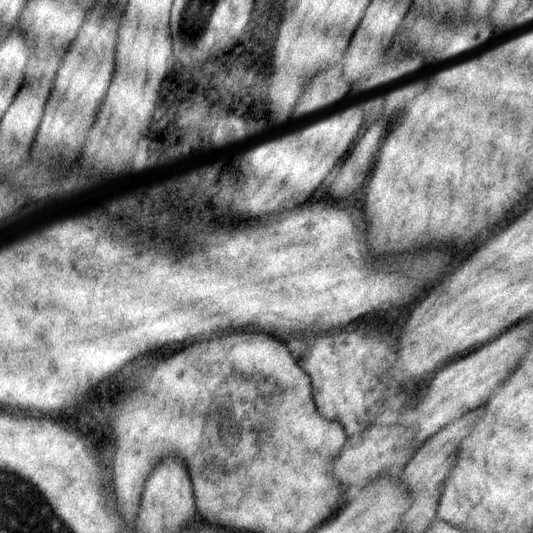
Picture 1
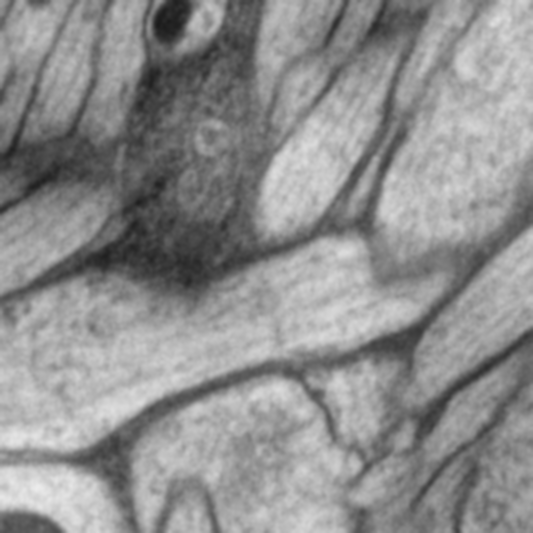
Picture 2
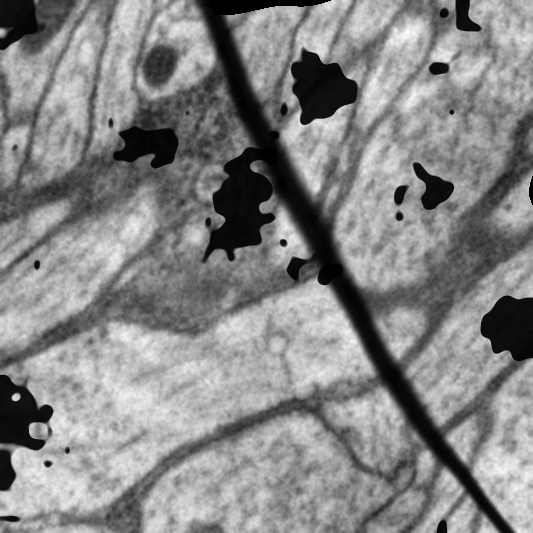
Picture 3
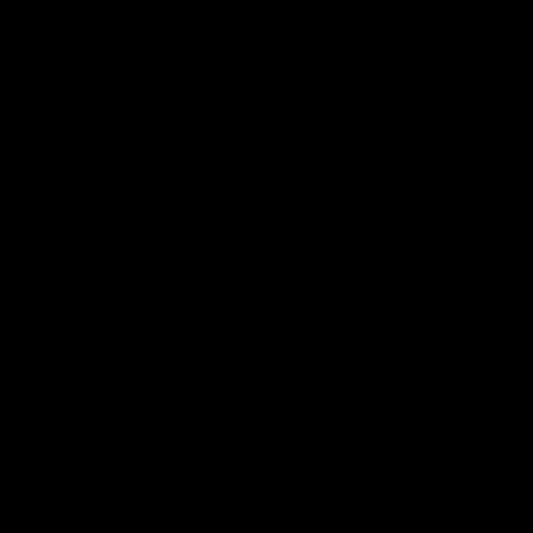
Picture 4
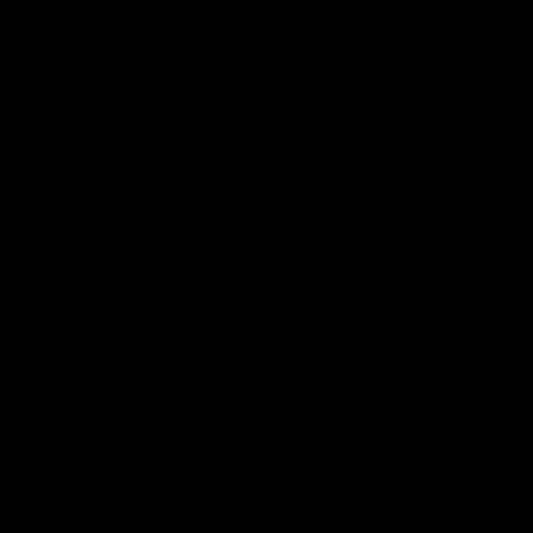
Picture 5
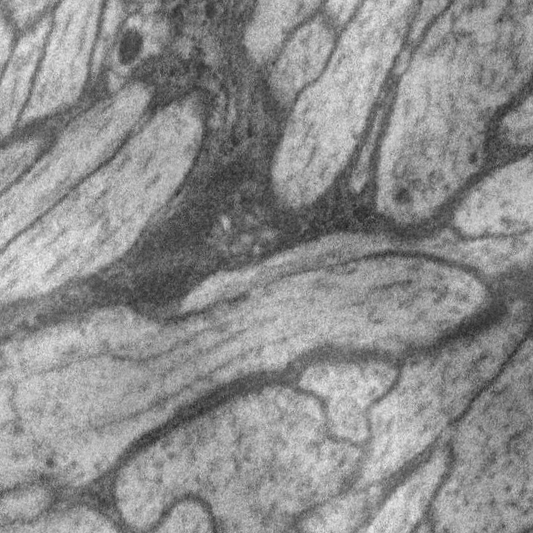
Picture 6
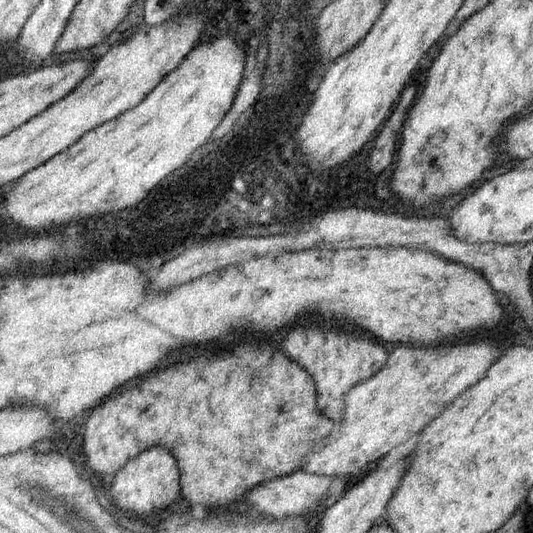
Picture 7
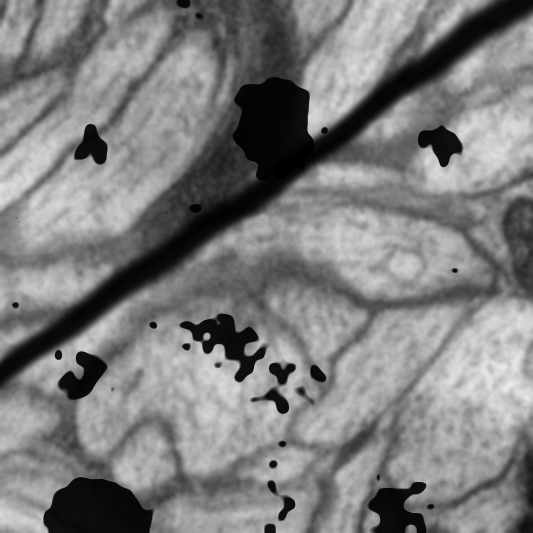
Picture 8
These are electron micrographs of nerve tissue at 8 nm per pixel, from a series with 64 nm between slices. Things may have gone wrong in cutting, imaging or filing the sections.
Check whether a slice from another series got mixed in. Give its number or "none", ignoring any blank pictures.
none

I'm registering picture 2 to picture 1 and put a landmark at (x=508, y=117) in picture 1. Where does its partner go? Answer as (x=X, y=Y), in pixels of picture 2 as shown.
(x=506, y=135)

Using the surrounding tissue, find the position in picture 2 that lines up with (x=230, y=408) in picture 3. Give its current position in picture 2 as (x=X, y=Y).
(x=218, y=361)

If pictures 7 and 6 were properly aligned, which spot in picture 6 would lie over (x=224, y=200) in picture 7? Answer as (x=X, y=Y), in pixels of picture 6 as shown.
(x=216, y=235)

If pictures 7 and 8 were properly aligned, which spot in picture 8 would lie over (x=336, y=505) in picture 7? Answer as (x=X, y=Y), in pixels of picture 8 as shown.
(x=336, y=471)

